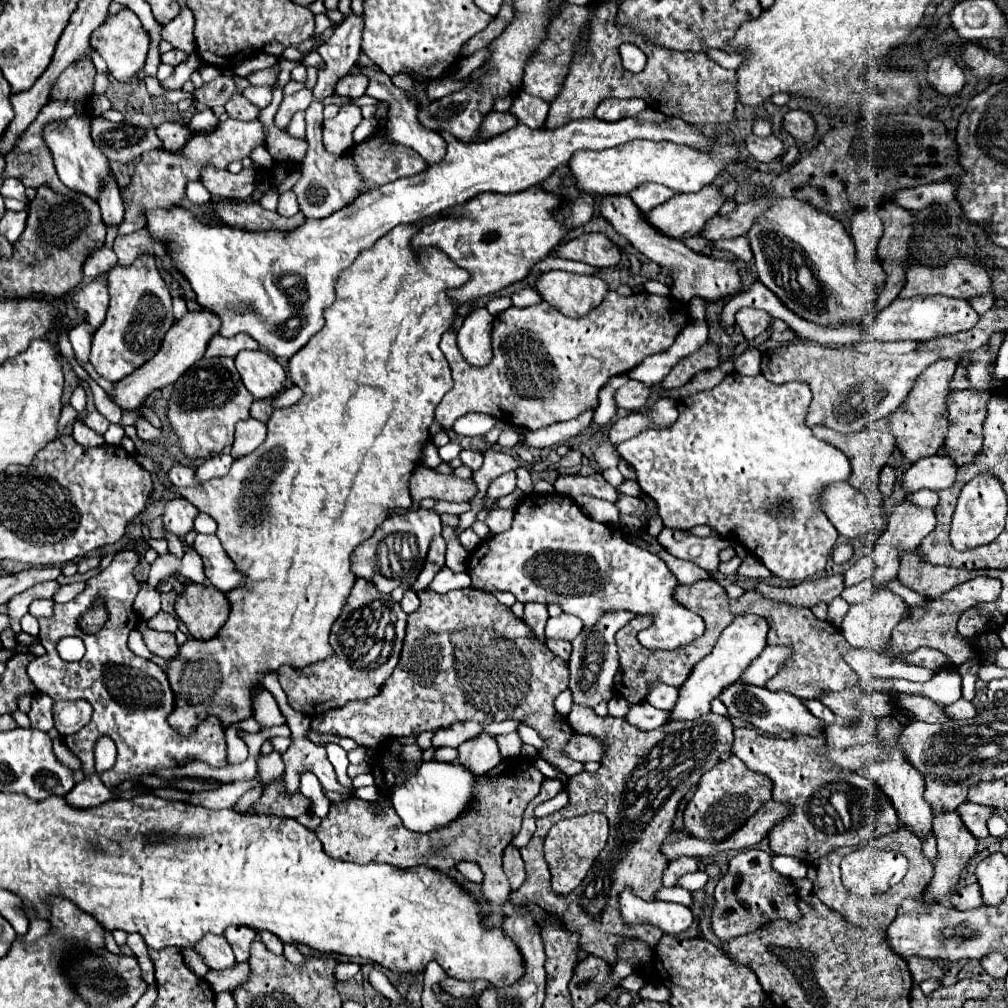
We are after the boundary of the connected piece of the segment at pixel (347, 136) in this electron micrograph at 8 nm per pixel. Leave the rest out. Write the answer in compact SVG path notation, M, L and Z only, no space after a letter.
M344 105L334 119L324 119L322 137L326 141L326 149L332 153L346 153L346 149L354 143L352 131L360 121L362 113L358 105Z

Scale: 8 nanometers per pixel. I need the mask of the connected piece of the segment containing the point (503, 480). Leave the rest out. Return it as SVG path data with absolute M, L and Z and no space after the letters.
M512 471L512 473L504 473L504 475L496 477L488 487L488 495L498 499L498 497L504 497L504 495L512 493L514 489L516 489L516 473Z

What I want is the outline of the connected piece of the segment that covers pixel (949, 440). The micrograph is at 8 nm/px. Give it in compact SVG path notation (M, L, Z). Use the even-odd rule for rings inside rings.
M954 391L948 395L948 431L942 453L956 465L968 463L983 445L982 423L988 405L988 391Z

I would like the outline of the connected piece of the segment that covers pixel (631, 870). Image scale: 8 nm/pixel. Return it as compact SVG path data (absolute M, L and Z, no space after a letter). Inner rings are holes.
M572 707L572 715L568 715L568 725L572 725L572 731L578 735L590 735L594 739L600 739L604 743L604 757L602 757L600 769L596 773L582 771L580 775L576 775L576 779L568 781L568 785L566 785L568 805L566 807L562 807L560 811L556 811L552 815L536 819L536 831L534 831L530 843L526 847L522 847L522 851L520 851L524 865L526 865L526 881L517 891L512 892L511 903L513 906L523 906L528 901L536 903L544 911L556 915L568 931L580 933L578 945L582 951L604 959L608 965L616 965L618 947L624 939L644 941L654 951L662 937L662 931L652 925L628 925L620 915L618 897L620 897L622 889L630 887L634 891L634 895L638 895L640 899L646 899L646 901L654 899L656 889L662 887L662 871L668 865L668 861L660 853L660 845L672 829L672 821L676 817L678 803L686 795L686 791L698 783L700 775L710 771L722 759L724 753L730 753L734 727L726 717L708 713L694 721L672 721L672 723L666 723L658 729L644 733L644 731L636 731L636 727L628 727L628 723L624 723L624 719L620 719L620 717L610 717L610 715L598 717L588 707ZM594 811L604 813L608 817L608 823L610 823L608 841L606 841L604 849L600 851L600 855L596 857L592 869L584 877L584 885L578 885L572 891L572 895L566 895L566 897L558 895L550 887L550 873L548 873L544 853L542 853L546 833L550 831L550 827L554 823L558 823L562 819L570 819L570 817L578 817L578 815L586 815L586 813L594 813Z

